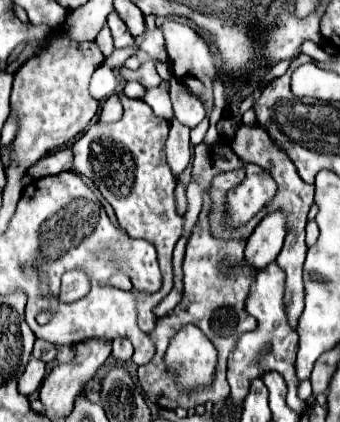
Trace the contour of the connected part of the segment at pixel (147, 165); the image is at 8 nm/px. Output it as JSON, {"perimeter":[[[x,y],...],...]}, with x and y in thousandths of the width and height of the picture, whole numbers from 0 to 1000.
{"perimeter":[[[350,223],[362,242],[362,280],[332,294],[279,289],[215,346],[215,408],[238,412],[279,431],[303,469],[332,488],[350,536],[385,564],[426,564],[456,578],[468,602],[468,635],[479,645],[479,687],[462,697],[415,697],[403,706],[409,735],[409,777],[444,787],[462,749],[456,725],[503,692],[509,682],[509,588],[538,555],[538,507],[521,507],[515,488],[515,436],[485,365],[479,341],[497,318],[497,284],[468,280],[421,237],[374,232]]]}

